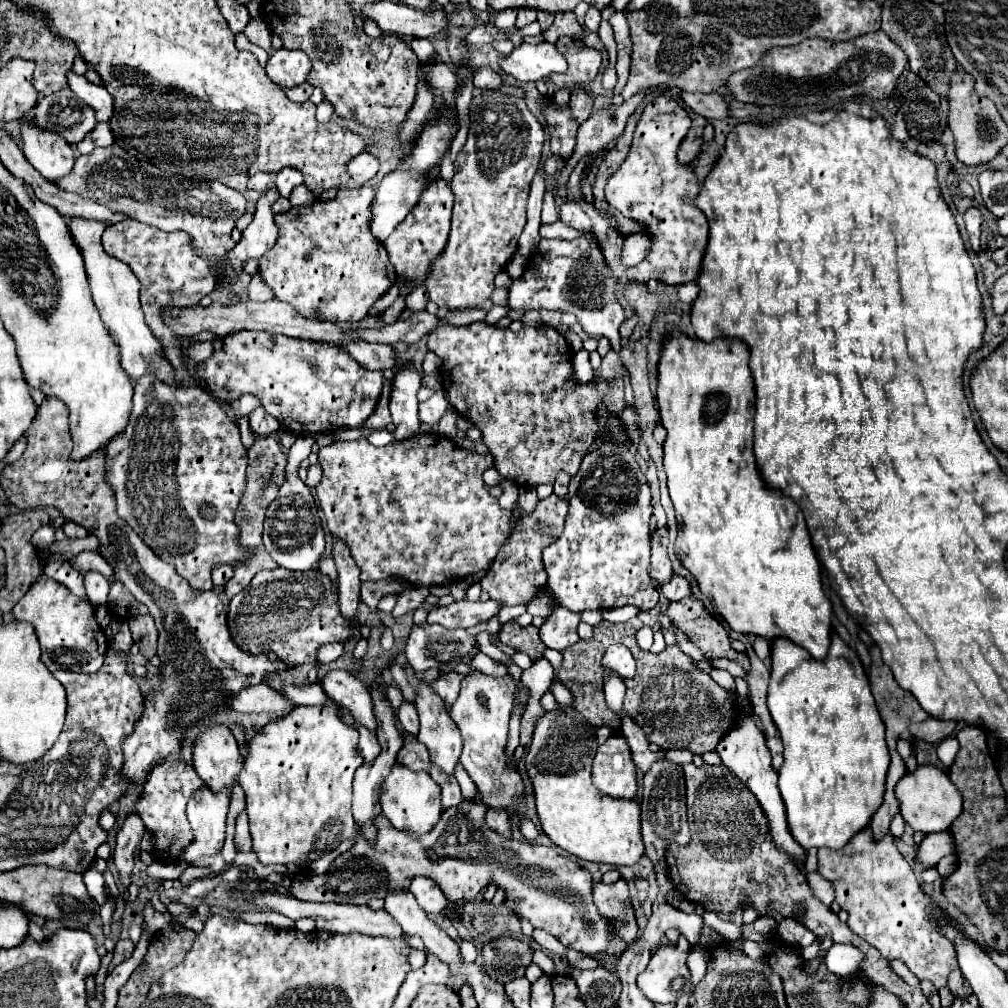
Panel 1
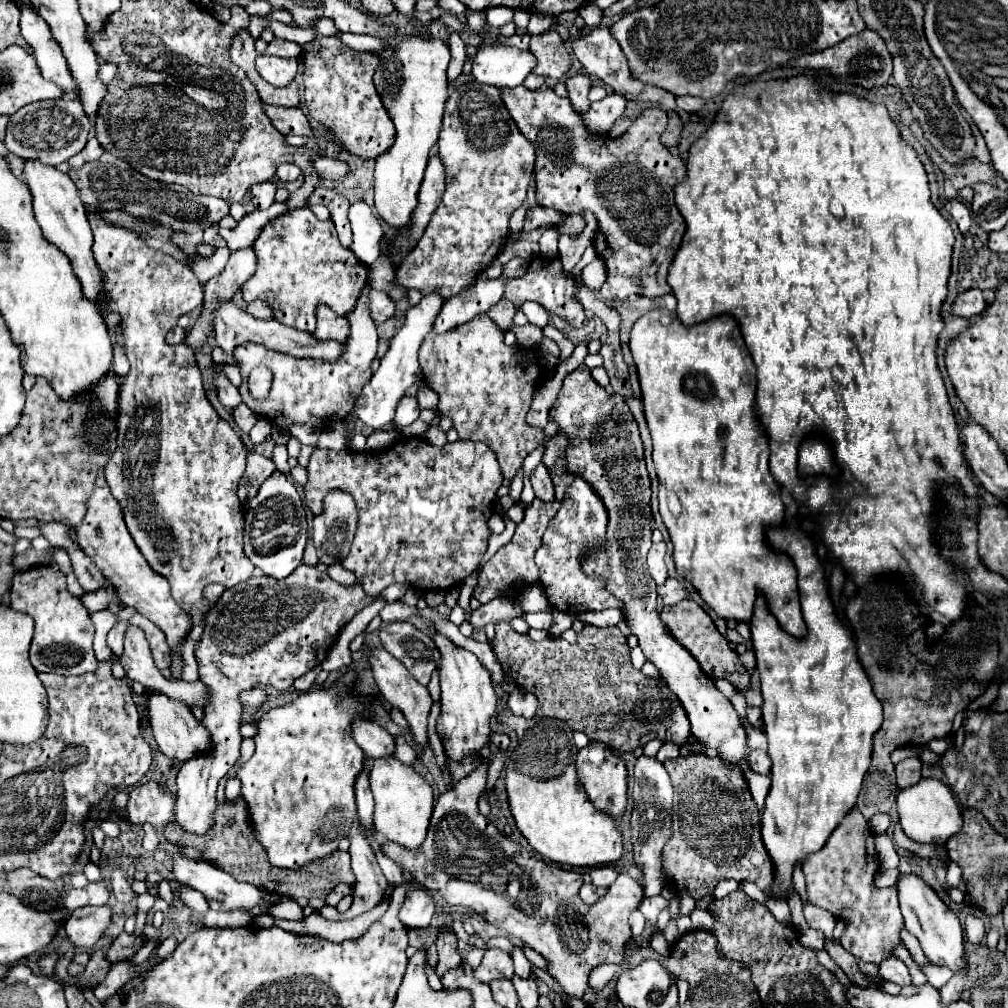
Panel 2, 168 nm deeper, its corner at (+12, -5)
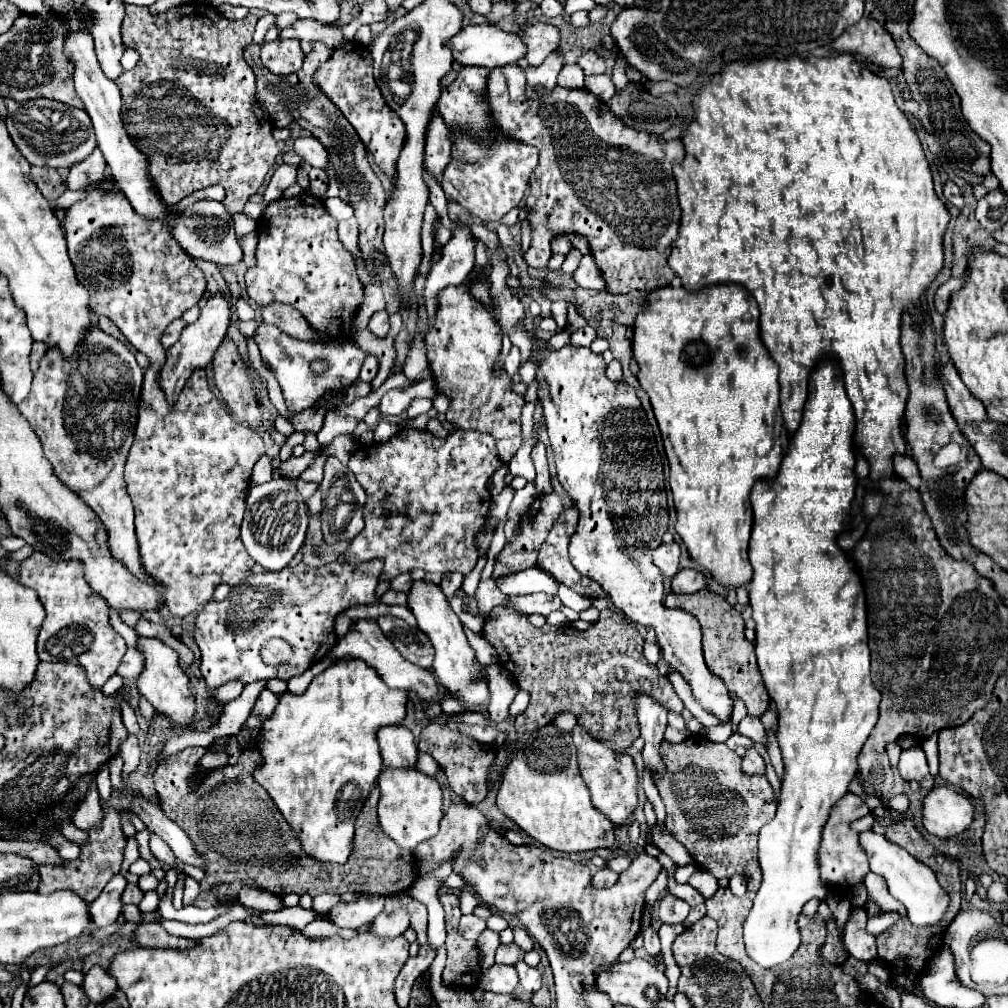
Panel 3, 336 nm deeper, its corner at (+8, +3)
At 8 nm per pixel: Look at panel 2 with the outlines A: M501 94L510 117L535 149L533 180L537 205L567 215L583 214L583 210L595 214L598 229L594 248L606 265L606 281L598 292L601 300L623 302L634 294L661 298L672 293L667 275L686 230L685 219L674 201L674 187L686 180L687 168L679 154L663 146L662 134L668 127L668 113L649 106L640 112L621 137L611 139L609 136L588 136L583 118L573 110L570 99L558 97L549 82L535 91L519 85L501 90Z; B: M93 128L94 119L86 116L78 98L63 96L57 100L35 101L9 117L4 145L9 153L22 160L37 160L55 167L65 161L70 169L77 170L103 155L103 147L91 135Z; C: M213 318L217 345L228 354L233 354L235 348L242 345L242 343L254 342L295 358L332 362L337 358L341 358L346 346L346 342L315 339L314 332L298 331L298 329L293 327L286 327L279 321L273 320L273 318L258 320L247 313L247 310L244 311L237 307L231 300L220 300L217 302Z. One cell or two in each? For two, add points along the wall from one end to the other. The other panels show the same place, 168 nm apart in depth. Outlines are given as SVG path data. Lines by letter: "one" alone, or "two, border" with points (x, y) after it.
A: one
B: two, border (91, 135), (83, 148), (68, 162)
C: one

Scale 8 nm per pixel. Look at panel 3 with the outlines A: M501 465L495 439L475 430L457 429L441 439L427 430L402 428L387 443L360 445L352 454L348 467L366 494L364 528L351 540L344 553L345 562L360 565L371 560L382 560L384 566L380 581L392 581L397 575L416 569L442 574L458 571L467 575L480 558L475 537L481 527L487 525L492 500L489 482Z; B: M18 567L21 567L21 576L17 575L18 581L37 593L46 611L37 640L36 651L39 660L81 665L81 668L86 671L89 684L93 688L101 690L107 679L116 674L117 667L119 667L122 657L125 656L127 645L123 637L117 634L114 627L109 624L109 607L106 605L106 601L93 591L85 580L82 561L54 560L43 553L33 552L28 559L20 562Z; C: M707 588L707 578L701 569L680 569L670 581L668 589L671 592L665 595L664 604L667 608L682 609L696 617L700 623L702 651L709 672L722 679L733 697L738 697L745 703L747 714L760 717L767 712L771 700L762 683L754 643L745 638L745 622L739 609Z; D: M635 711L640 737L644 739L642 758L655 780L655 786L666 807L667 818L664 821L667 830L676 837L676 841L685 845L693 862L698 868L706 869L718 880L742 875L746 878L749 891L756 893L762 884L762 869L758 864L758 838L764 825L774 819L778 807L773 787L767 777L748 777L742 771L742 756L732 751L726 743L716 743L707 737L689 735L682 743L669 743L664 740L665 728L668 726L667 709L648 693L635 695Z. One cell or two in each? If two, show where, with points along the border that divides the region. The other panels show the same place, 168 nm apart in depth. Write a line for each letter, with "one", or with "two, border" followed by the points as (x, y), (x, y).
A: one
B: one
C: two, border (706, 589), (690, 593), (671, 592)
D: two, border (664, 740), (658, 748), (658, 755), (664, 766), (664, 772), (655, 780)

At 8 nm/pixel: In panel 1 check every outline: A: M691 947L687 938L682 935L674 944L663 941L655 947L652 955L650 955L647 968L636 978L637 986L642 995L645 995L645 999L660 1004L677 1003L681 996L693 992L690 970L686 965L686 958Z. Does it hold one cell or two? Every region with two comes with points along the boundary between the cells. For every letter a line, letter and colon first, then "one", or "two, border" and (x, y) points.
A: one

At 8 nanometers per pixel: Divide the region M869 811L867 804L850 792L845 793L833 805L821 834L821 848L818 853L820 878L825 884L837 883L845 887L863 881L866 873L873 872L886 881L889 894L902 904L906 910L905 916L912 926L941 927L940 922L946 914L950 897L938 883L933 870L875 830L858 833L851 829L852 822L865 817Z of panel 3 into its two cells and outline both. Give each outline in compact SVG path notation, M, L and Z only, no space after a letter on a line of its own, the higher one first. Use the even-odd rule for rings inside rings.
M845 793L841 800L831 808L828 820L822 829L821 848L819 848L818 860L820 864L820 878L826 883L837 883L841 887L853 885L863 881L866 873L870 872L867 854L861 849L858 831L851 828L851 824L856 819L861 819L869 813L867 804L854 793Z
M875 830L859 832L859 841L861 849L865 851L869 860L870 872L881 876L882 880L886 881L887 890L892 895L894 900L899 901L902 904L903 909L906 910L905 916L908 917L908 921L912 926L926 926L926 927L941 927L941 920L944 918L946 911L950 903L949 894L943 890L940 883L938 883L937 877L933 870L928 865L919 861L917 858L912 857L910 853L907 853L906 849L892 843L885 836L876 833Z

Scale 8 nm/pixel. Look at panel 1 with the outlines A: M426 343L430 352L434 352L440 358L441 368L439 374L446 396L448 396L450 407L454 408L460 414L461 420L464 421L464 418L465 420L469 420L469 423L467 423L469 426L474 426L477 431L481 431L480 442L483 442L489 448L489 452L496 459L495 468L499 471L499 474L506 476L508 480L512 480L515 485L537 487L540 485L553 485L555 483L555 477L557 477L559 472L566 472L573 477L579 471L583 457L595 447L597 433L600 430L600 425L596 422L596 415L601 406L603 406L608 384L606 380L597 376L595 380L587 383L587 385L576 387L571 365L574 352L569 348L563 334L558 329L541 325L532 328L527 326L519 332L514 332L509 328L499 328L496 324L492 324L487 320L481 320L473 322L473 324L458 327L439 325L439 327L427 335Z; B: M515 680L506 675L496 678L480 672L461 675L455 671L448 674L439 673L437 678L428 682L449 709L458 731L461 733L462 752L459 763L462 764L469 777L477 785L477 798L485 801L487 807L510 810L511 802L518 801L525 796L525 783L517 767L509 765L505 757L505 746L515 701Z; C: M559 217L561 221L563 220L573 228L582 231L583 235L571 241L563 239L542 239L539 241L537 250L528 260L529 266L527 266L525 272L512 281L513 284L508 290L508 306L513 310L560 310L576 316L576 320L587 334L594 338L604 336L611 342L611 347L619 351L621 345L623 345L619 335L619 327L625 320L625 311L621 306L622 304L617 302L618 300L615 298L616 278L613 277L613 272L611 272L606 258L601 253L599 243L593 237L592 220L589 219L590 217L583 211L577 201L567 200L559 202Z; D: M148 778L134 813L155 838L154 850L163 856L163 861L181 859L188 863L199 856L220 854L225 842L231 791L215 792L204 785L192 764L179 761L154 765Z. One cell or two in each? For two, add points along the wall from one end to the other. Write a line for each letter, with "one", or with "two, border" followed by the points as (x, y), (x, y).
A: one
B: two, border (464, 675), (456, 698), (449, 706), (449, 709)
C: one
D: two, border (204, 785), (186, 803), (185, 815), (191, 828), (191, 840), (180, 858)

